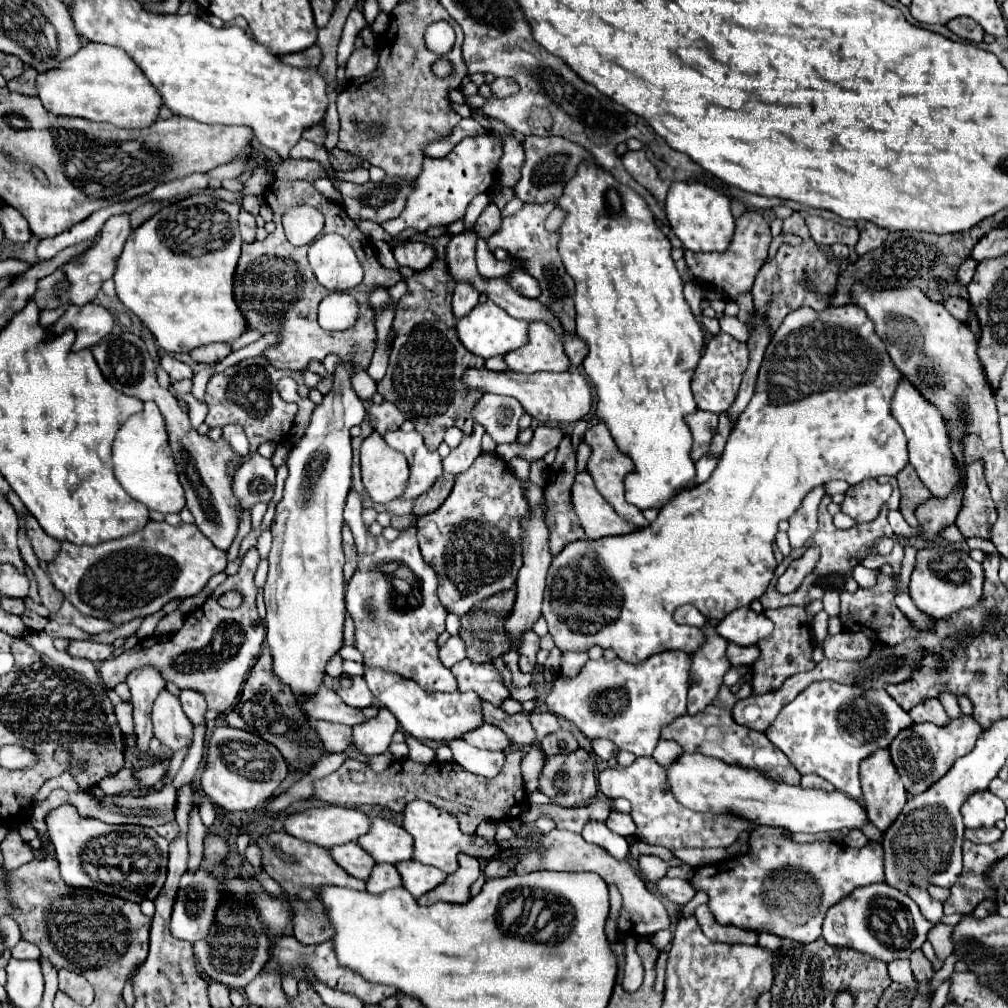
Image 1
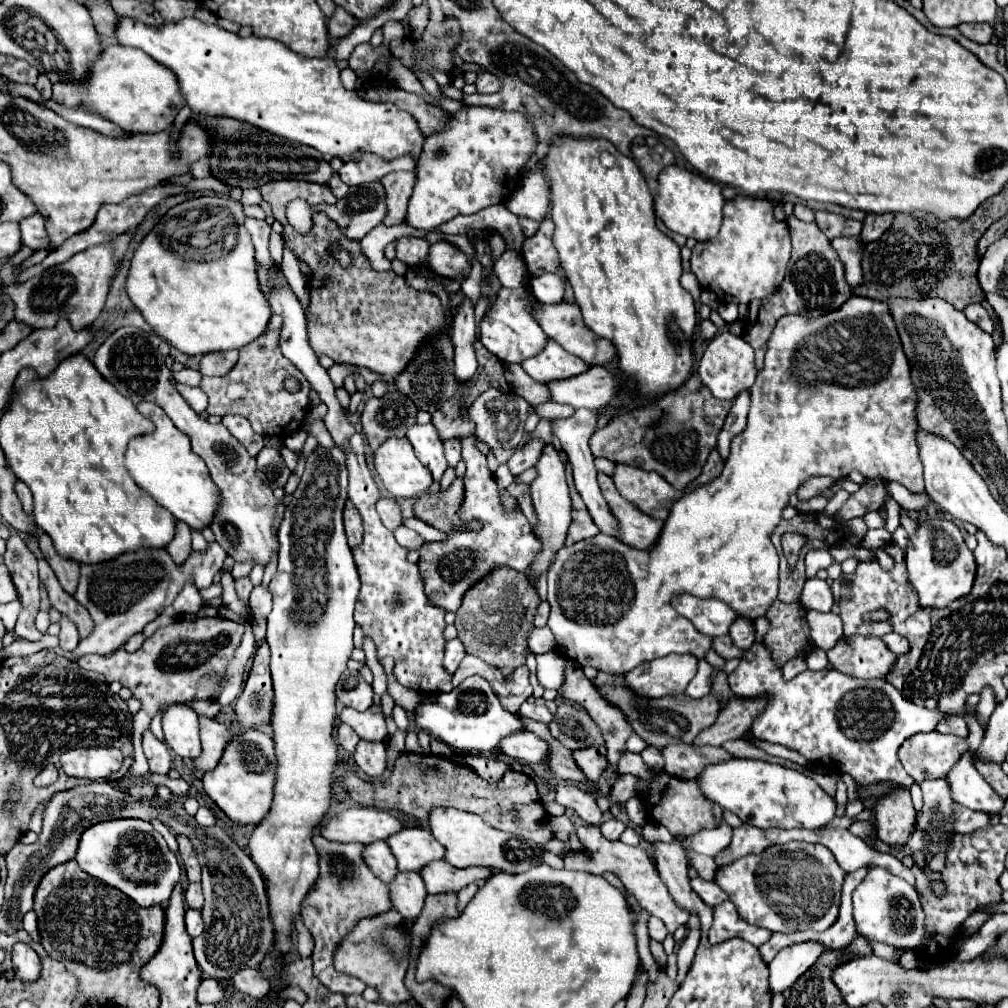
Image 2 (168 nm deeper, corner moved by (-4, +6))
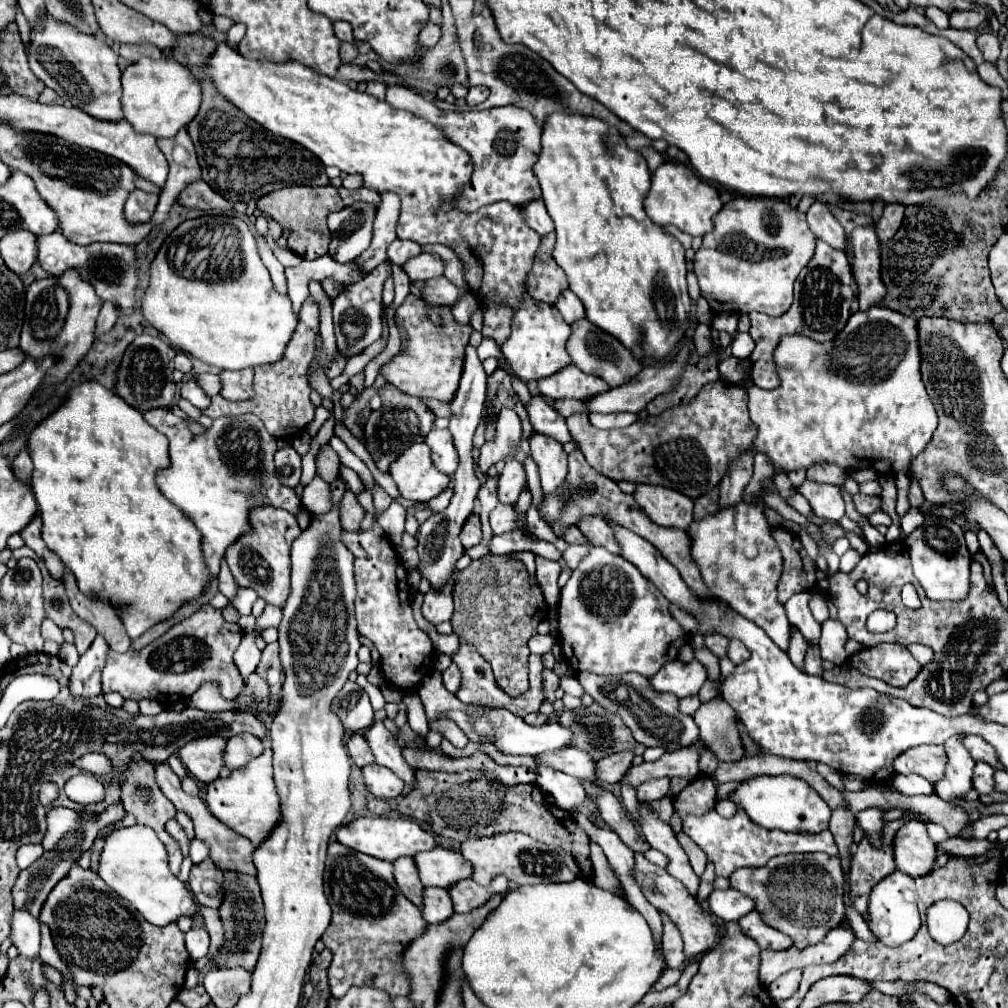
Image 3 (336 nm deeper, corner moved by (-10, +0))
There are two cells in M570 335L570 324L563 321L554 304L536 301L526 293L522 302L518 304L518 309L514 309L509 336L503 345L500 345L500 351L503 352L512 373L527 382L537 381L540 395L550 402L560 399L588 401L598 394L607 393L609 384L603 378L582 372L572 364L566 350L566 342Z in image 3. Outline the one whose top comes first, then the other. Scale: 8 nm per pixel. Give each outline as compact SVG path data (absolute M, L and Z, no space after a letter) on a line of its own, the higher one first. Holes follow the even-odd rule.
M526 293L518 304L518 309L514 309L509 336L503 345L500 345L500 351L516 377L527 382L539 381L540 378L551 377L551 374L558 373L558 370L566 369L572 364L566 350L566 342L570 335L570 324L563 321L554 304L536 301Z
M575 364L558 370L551 377L540 378L537 384L540 395L550 402L560 399L588 401L609 390L603 378L582 372Z

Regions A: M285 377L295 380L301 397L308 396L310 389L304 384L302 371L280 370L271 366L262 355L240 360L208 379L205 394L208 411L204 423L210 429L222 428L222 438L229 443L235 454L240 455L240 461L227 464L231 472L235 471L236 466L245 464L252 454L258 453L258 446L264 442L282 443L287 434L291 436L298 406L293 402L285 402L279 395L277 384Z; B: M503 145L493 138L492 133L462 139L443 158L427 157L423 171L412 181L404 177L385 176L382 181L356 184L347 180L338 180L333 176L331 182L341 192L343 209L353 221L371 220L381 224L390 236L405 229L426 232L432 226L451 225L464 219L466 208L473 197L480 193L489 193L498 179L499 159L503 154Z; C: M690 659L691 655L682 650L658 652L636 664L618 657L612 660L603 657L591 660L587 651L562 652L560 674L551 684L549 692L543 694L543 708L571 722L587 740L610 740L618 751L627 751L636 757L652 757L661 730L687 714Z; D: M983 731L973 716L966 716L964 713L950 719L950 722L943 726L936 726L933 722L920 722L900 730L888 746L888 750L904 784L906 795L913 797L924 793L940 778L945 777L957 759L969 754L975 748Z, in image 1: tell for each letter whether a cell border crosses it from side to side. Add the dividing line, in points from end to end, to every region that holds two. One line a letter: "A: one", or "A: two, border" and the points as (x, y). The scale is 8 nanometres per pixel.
A: two, border (222, 428), (233, 423), (244, 432), (248, 449), (240, 457)
B: two, border (416, 179), (414, 188), (400, 213), (380, 223)
C: two, border (590, 659), (571, 676), (559, 674)
D: one

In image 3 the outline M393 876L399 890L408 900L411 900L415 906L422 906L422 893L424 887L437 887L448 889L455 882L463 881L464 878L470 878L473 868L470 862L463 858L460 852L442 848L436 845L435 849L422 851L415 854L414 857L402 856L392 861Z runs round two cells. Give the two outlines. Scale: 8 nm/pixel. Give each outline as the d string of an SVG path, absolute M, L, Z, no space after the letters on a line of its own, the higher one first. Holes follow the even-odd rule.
M442 848L422 851L412 857L424 887L448 889L455 882L470 878L473 868L460 852Z
M402 856L392 861L393 876L399 890L415 906L422 906L423 884L412 857Z

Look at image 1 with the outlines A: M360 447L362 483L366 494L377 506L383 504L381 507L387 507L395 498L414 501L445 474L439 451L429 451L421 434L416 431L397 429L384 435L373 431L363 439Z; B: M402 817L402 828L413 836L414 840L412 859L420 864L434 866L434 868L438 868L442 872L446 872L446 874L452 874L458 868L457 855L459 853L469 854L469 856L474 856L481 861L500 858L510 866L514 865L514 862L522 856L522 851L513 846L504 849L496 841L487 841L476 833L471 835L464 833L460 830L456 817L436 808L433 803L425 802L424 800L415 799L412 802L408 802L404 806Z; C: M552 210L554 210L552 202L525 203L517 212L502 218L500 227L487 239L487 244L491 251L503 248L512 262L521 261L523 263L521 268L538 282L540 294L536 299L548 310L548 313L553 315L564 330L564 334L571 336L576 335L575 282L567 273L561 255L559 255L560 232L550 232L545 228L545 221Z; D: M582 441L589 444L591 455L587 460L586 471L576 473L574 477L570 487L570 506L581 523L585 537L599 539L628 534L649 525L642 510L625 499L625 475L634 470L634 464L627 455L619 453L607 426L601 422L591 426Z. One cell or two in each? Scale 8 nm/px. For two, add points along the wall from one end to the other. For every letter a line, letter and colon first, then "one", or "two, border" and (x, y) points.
A: two, border (383, 435), (382, 438), (391, 447), (404, 455), (408, 466), (408, 477), (400, 497)
B: one
C: one
D: two, border (586, 470), (597, 492), (612, 509), (624, 521), (638, 527)

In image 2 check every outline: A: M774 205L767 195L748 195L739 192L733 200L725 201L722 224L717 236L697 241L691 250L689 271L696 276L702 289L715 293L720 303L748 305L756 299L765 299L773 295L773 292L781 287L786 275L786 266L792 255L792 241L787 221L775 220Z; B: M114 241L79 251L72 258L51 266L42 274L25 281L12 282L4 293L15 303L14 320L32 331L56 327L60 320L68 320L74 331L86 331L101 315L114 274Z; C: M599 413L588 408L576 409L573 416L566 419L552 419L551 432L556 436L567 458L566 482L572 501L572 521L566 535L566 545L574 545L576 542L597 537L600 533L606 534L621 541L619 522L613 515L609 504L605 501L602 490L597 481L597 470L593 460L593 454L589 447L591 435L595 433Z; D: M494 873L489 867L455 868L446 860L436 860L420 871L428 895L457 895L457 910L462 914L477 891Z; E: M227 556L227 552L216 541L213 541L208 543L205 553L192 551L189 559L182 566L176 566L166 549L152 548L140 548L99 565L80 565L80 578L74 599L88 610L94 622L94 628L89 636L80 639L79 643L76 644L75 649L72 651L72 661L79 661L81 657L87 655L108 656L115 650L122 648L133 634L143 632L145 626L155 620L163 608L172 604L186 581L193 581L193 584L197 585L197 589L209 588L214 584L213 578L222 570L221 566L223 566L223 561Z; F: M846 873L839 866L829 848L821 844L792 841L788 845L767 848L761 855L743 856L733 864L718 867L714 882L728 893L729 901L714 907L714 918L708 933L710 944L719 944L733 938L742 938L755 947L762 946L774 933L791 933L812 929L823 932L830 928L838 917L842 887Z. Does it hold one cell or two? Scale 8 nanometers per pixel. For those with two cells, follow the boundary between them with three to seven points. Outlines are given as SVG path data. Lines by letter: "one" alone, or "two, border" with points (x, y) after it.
A: one
B: one
C: two, border (569, 462), (575, 490), (600, 532)
D: two, border (484, 881), (478, 879), (471, 882), (463, 887), (457, 895)
E: one
F: two, border (729, 901), (742, 919), (765, 927), (773, 933)

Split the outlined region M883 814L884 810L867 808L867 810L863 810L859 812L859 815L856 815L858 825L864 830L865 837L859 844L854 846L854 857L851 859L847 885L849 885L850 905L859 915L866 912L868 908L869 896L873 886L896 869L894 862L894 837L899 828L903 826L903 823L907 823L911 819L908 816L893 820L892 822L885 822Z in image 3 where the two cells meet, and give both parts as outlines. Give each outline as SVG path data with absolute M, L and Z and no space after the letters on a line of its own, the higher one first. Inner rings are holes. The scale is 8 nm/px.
M867 808L856 815L858 825L864 830L864 836L868 837L872 846L879 847L882 842L882 831L885 825L884 810Z
M902 817L892 822L885 822L882 842L879 847L872 846L868 837L854 846L854 857L850 863L847 881L850 905L859 915L866 912L870 892L875 884L889 876L896 869L894 862L894 837L911 817Z

